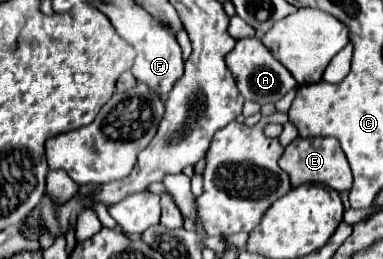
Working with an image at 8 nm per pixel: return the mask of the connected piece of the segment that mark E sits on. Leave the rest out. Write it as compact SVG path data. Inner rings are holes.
M297 136L285 148L285 152L279 160L279 166L289 174L293 186L301 186L307 182L323 182L325 186L335 188L337 192L345 192L345 190L351 190L351 184L353 184L349 162L347 162L343 150L339 150L339 142L335 138L323 138L323 136L301 138L301 136Z

